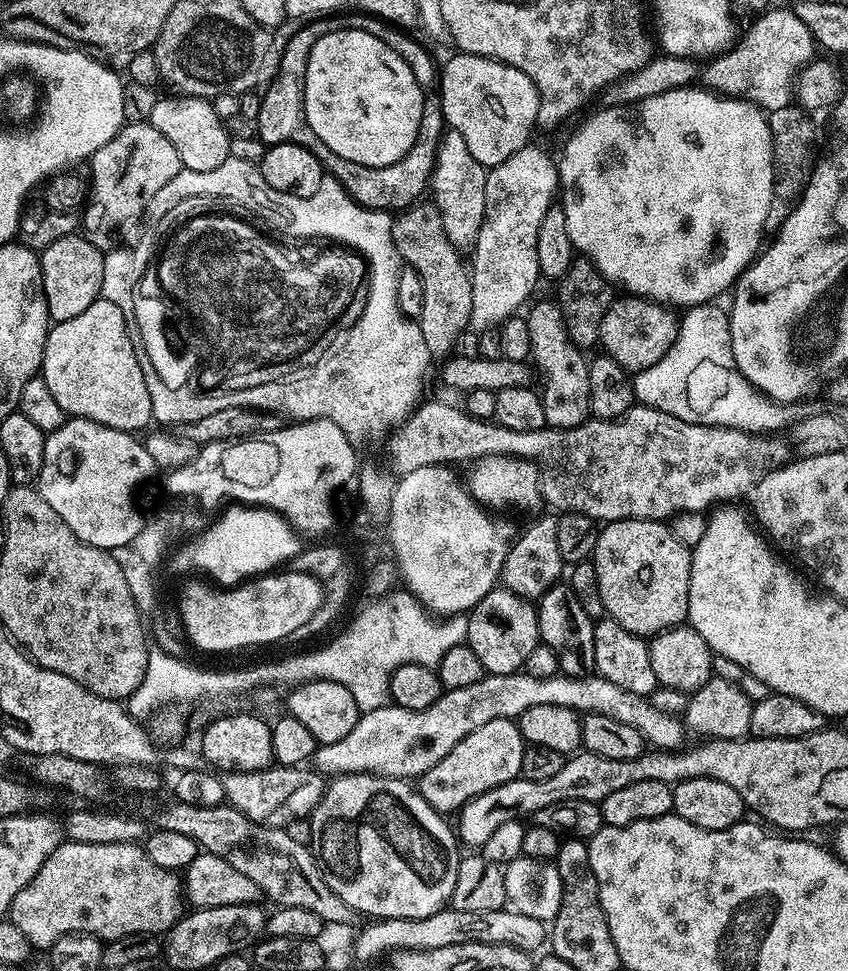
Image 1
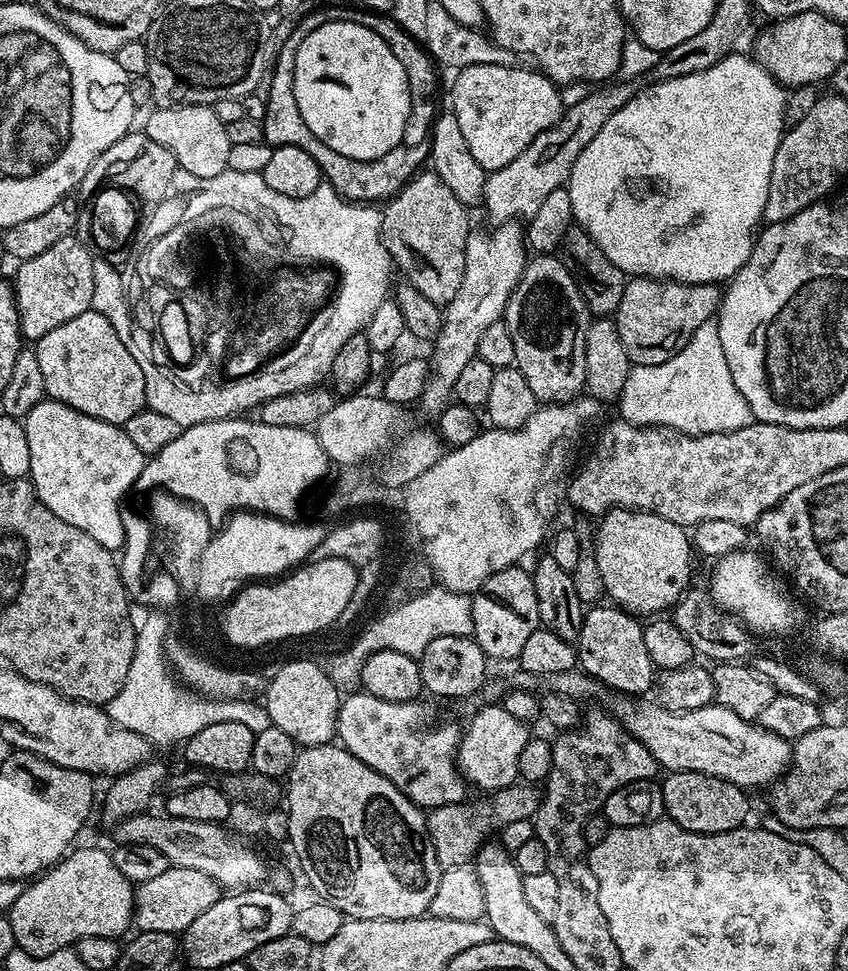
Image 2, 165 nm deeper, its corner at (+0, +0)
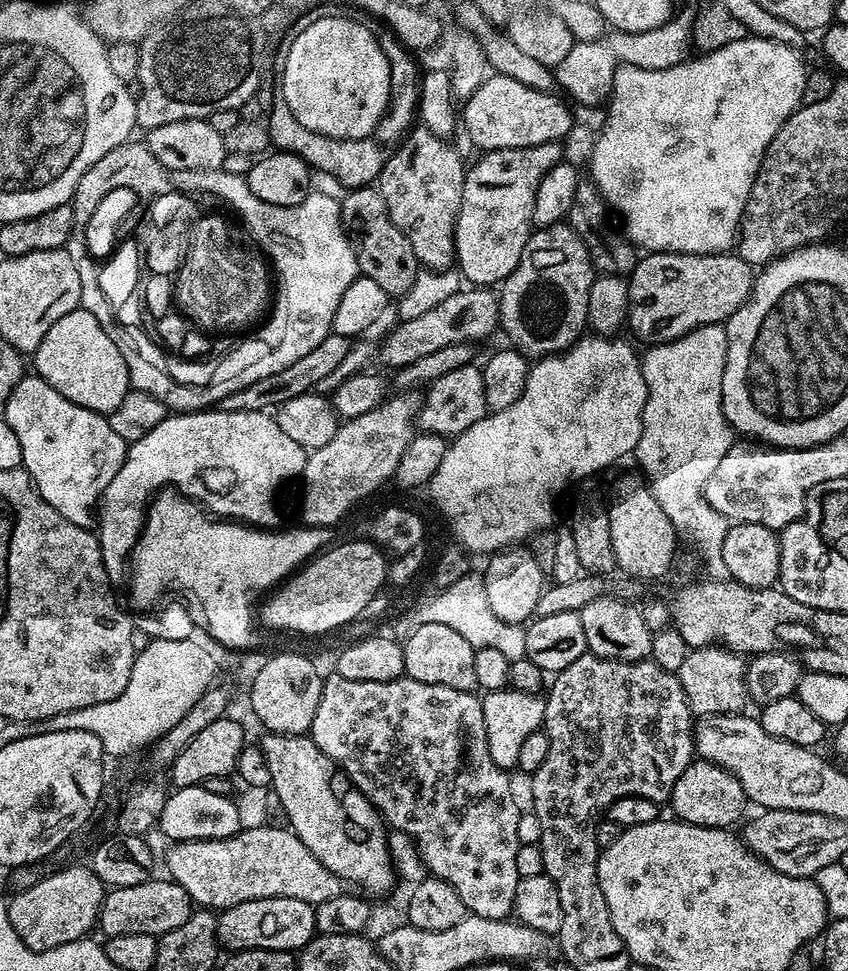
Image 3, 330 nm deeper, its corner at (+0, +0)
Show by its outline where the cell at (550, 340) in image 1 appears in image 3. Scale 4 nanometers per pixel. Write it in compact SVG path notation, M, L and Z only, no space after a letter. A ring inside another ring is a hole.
M567 223L533 231L523 258L498 288L499 327L508 335L507 343L529 358L548 358L571 348L581 339L588 323L593 279L594 269L586 246Z

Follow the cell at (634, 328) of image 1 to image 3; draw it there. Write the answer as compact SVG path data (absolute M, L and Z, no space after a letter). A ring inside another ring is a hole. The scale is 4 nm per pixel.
M650 252L641 255L636 261L632 275L627 277L628 281L628 319L627 327L632 327L632 332L640 340L645 340L645 345L666 344L671 340L682 338L686 334L690 334L690 330L694 330L698 326L706 326L707 324L724 324L733 314L739 310L748 300L755 284L755 273L753 267L746 263L736 254L721 254L718 256L687 256L681 252Z

